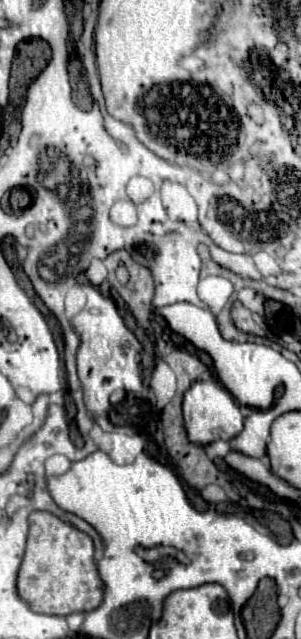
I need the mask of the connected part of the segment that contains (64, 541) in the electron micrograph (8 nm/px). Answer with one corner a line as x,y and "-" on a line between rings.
34,511
26,555
18,573
18,593
36,613
70,615
96,609
104,597
104,583
96,569
92,539
48,511

